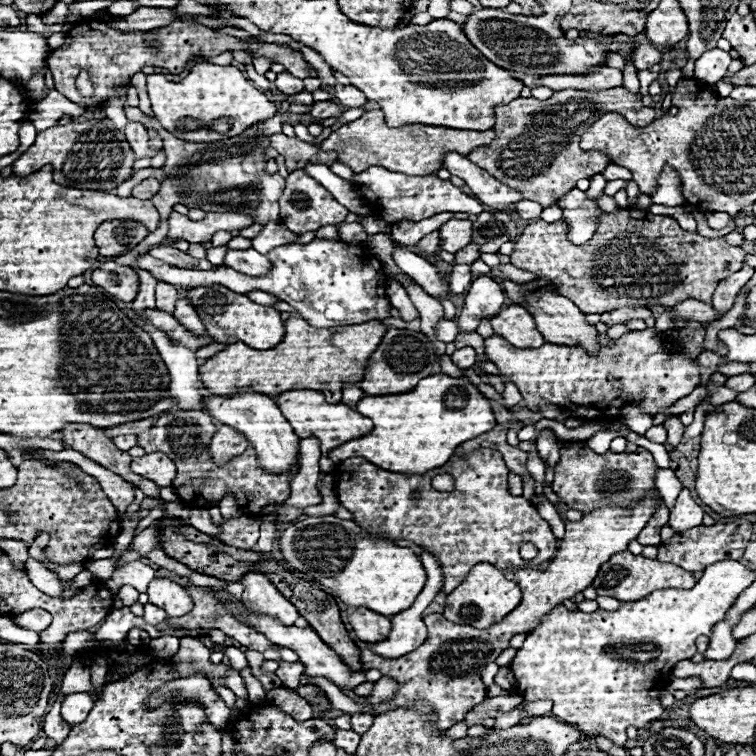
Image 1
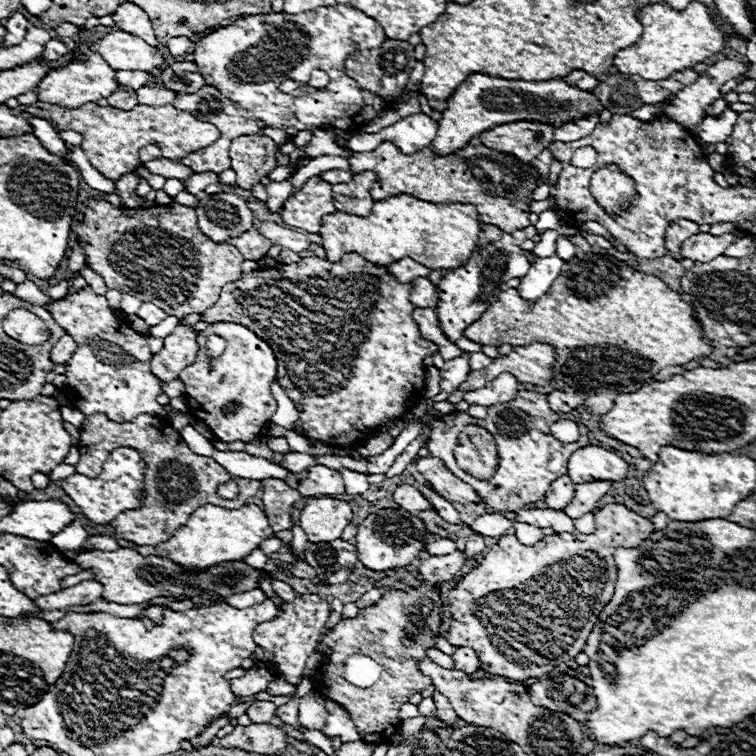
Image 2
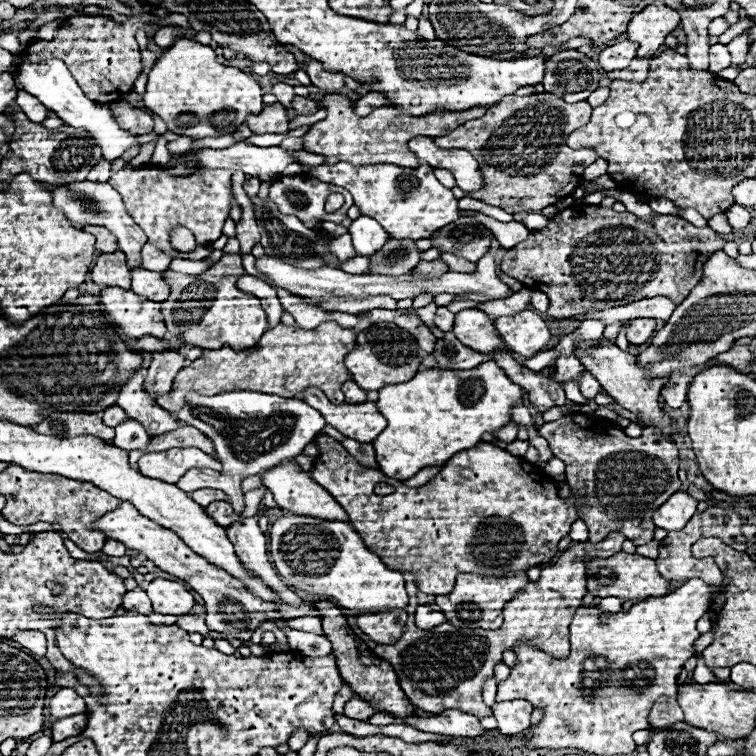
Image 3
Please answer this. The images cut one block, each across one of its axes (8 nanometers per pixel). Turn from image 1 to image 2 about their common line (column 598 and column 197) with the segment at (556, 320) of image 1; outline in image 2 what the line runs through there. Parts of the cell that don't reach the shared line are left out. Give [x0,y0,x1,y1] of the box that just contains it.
[150,326,198,382]

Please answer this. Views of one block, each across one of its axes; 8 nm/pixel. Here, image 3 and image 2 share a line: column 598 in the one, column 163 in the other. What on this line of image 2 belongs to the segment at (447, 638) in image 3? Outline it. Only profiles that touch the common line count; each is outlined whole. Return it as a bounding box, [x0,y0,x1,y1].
[136,504,274,570]

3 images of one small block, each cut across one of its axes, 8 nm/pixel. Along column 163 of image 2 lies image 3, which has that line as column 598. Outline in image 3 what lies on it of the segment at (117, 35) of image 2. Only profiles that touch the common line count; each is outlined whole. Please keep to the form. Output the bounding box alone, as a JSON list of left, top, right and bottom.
[598,40,638,72]

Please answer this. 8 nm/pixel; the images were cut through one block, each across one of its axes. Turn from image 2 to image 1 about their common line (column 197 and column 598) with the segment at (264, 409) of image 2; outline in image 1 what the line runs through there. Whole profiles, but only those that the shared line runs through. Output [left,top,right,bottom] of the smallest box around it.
[484,328,700,418]

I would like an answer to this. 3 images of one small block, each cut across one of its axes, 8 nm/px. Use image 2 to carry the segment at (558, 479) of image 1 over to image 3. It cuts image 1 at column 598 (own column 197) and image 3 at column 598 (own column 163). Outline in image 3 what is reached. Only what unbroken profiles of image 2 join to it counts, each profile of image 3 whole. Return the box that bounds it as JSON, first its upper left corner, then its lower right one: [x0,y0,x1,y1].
[538,414,678,546]

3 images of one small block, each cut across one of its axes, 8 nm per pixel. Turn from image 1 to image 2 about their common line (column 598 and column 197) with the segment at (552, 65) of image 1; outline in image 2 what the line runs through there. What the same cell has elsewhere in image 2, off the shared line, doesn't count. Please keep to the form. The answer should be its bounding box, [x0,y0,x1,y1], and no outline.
[194,6,390,142]

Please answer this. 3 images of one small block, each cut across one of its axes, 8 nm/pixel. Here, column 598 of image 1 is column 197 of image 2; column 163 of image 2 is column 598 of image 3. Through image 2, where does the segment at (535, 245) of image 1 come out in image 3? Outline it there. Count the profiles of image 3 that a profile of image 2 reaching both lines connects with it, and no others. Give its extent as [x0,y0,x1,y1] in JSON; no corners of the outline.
[500,206,724,320]

